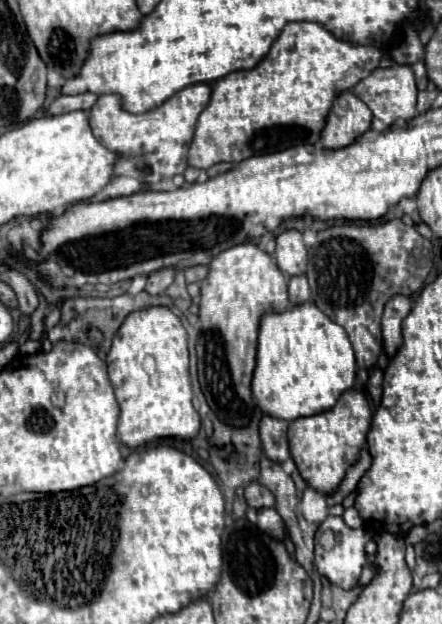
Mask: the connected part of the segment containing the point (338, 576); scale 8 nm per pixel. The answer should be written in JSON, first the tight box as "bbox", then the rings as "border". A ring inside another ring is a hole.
{"bbox":[313,516,371,590],"border":[[[327,516],[327,520],[319,526],[315,534],[315,556],[313,564],[321,576],[325,576],[331,584],[351,590],[359,586],[359,576],[363,566],[367,564],[367,554],[365,554],[365,544],[371,540],[371,532],[367,528],[349,528],[341,516]]]}

